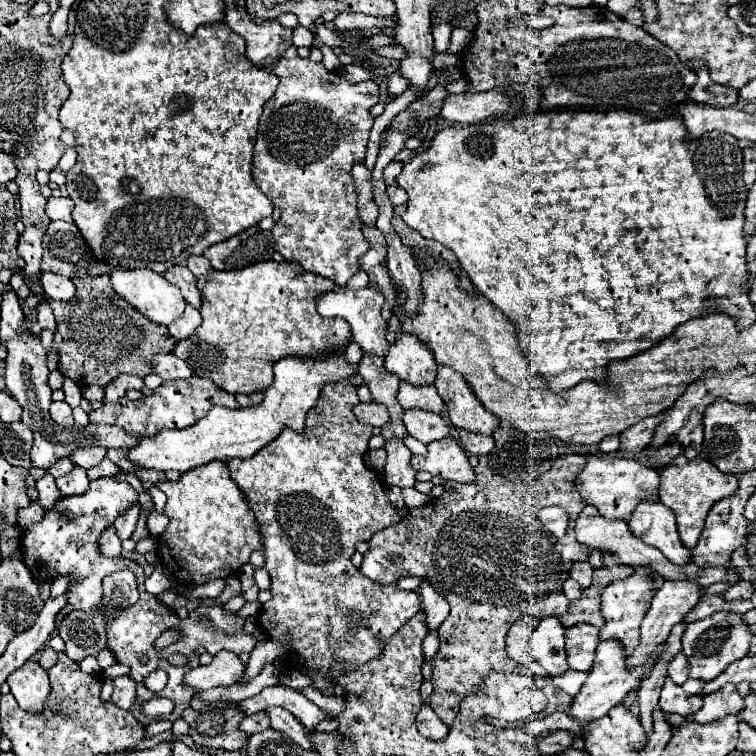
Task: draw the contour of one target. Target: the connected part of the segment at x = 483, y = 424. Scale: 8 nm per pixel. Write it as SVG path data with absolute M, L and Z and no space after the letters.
M438 366L434 385L446 404L450 422L456 428L492 436L494 428L498 426L498 418L482 406L462 374L452 370L450 366Z

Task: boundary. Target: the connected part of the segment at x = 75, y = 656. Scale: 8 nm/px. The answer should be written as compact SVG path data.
M72 610L64 614L58 634L66 644L66 656L74 662L82 662L86 656L94 656L106 648L106 622L94 616L94 612Z

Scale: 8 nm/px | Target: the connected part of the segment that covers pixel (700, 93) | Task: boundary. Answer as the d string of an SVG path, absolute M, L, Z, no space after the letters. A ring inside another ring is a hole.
M692 60L689 68L697 74L696 86L692 88L692 92L688 94L688 98L692 98L694 102L706 102L712 106L732 106L738 104L740 100L740 92L734 90L732 86L722 86L722 84L714 84L710 80L709 72L705 69L703 60Z

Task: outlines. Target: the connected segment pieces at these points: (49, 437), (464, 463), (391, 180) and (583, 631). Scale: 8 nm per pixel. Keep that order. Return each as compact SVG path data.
M30 338L30 340L12 340L6 344L8 346L8 358L4 360L6 366L6 388L12 394L14 400L18 400L18 404L22 406L24 414L22 414L22 422L34 432L34 444L30 450L30 458L32 464L36 468L50 468L58 458L62 456L70 456L70 452L74 452L76 448L82 446L102 446L106 450L110 448L126 448L130 450L130 446L136 446L138 440L142 440L144 436L136 436L136 434L126 434L126 430L122 430L120 426L108 426L108 424L88 424L84 428L80 426L58 426L50 414L50 402L52 402L52 390L48 386L48 366L46 366L46 350L42 346L40 340Z
M452 436L430 442L426 456L412 456L412 466L414 470L426 470L442 480L456 480L462 484L470 484L476 478L466 452Z
M391 162L384 169L384 180L388 186L394 186L396 184L396 177L400 174L403 163Z
M590 624L566 628L566 660L572 670L588 672L594 662L594 650L600 644L598 630Z

